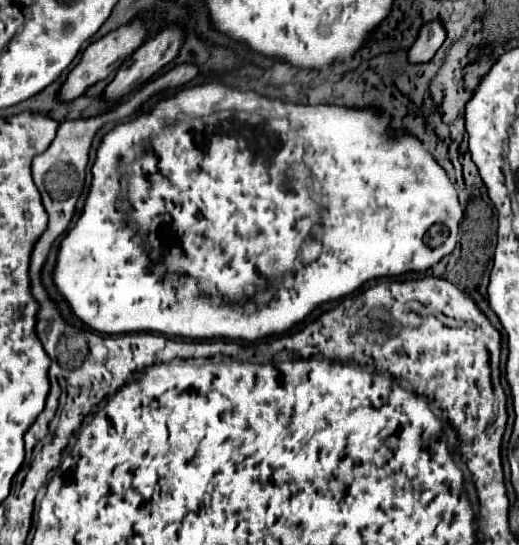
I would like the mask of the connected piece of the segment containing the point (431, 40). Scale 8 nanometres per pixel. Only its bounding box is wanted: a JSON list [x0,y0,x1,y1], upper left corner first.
[408,24,446,64]

